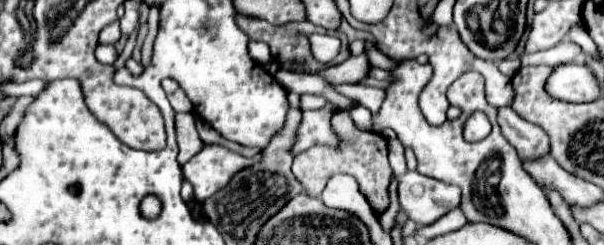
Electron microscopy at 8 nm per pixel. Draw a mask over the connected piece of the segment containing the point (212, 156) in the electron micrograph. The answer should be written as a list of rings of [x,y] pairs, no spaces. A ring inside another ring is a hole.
[[[204,144],[204,148],[194,156],[190,162],[182,166],[186,180],[192,184],[196,200],[202,202],[210,196],[214,196],[218,190],[222,190],[234,174],[240,170],[254,166],[262,160],[262,152],[254,158],[244,158],[236,152],[232,152],[232,158],[216,148],[226,148],[220,144]]]

